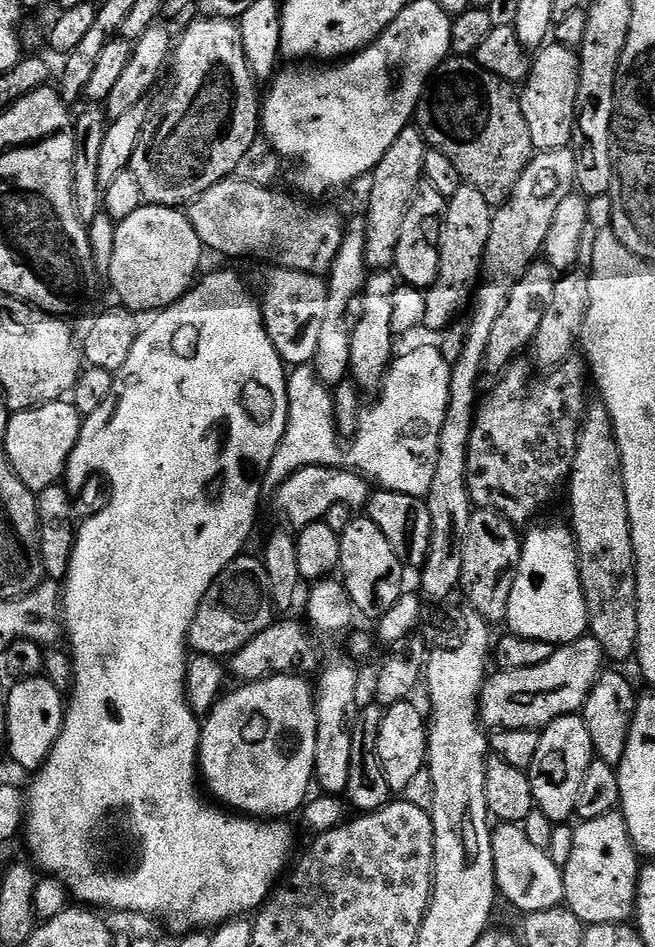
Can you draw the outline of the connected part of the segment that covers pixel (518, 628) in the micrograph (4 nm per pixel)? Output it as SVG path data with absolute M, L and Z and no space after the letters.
M552 524L549 528L536 528L529 536L525 535L522 540L522 547L520 550L520 565L516 568L516 577L514 578L514 586L510 590L510 598L508 599L508 615L506 617L506 624L509 624L511 631L515 635L522 638L530 638L538 642L546 642L553 646L562 644L572 644L576 640L581 640L588 632L588 607L584 598L584 591L580 585L580 571L576 565L576 539L572 536L571 527L560 524Z

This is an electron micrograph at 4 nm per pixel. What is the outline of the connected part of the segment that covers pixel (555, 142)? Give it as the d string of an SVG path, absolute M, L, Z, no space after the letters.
M549 42L535 53L528 78L523 81L522 91L519 93L522 114L526 118L526 126L530 128L533 149L550 152L567 148L573 143L579 73L580 58L573 49Z

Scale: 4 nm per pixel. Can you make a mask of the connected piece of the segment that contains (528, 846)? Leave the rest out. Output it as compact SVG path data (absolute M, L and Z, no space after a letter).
M501 823L492 828L492 857L499 895L504 896L520 914L550 910L564 904L564 874L550 862L547 851L530 843L523 827Z

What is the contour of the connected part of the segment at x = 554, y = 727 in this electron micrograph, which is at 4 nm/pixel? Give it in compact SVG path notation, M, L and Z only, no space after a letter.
M573 714L550 721L540 732L538 754L534 754L534 762L526 770L538 811L554 822L571 821L578 802L578 790L582 790L582 778L586 778L586 770L593 758L590 730L586 730L583 715Z

